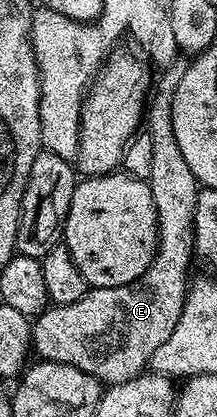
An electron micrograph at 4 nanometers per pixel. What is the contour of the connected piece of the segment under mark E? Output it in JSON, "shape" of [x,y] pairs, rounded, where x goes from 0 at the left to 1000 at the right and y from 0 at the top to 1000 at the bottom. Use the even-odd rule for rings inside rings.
{"shape":[[[816,141],[760,158],[742,168],[747,187],[724,187],[719,211],[705,216],[700,230],[682,242],[682,317],[691,341],[700,343],[700,410],[682,427],[682,441],[700,458],[700,487],[719,487],[719,516],[728,518],[728,600],[700,621],[700,631],[682,640],[682,650],[664,650],[664,659],[645,659],[645,669],[627,669],[585,683],[553,688],[479,688],[475,693],[401,691],[396,705],[369,717],[350,717],[350,727],[313,727],[309,731],[235,729],[217,741],[152,763],[147,770],[147,837],[189,863],[253,866],[258,871],[313,871],[332,880],[350,880],[369,890],[387,890],[406,899],[424,899],[442,911],[484,918],[493,926],[548,923],[576,914],[604,914],[641,894],[659,892],[687,878],[700,851],[719,851],[719,832],[737,832],[737,823],[774,815],[774,803],[793,803],[793,794],[811,794],[811,775],[839,753],[848,736],[848,717],[857,715],[857,695],[866,691],[866,671],[857,662],[876,655],[876,624],[899,624],[894,604],[894,518],[903,516],[903,487],[912,484],[912,465],[922,446],[903,420],[885,420],[885,408],[866,403],[866,388],[853,386],[843,367],[829,365],[829,353],[811,343],[811,314],[793,314],[793,237],[811,228],[811,209],[829,209],[829,189],[848,180],[862,149],[839,141]]]}

